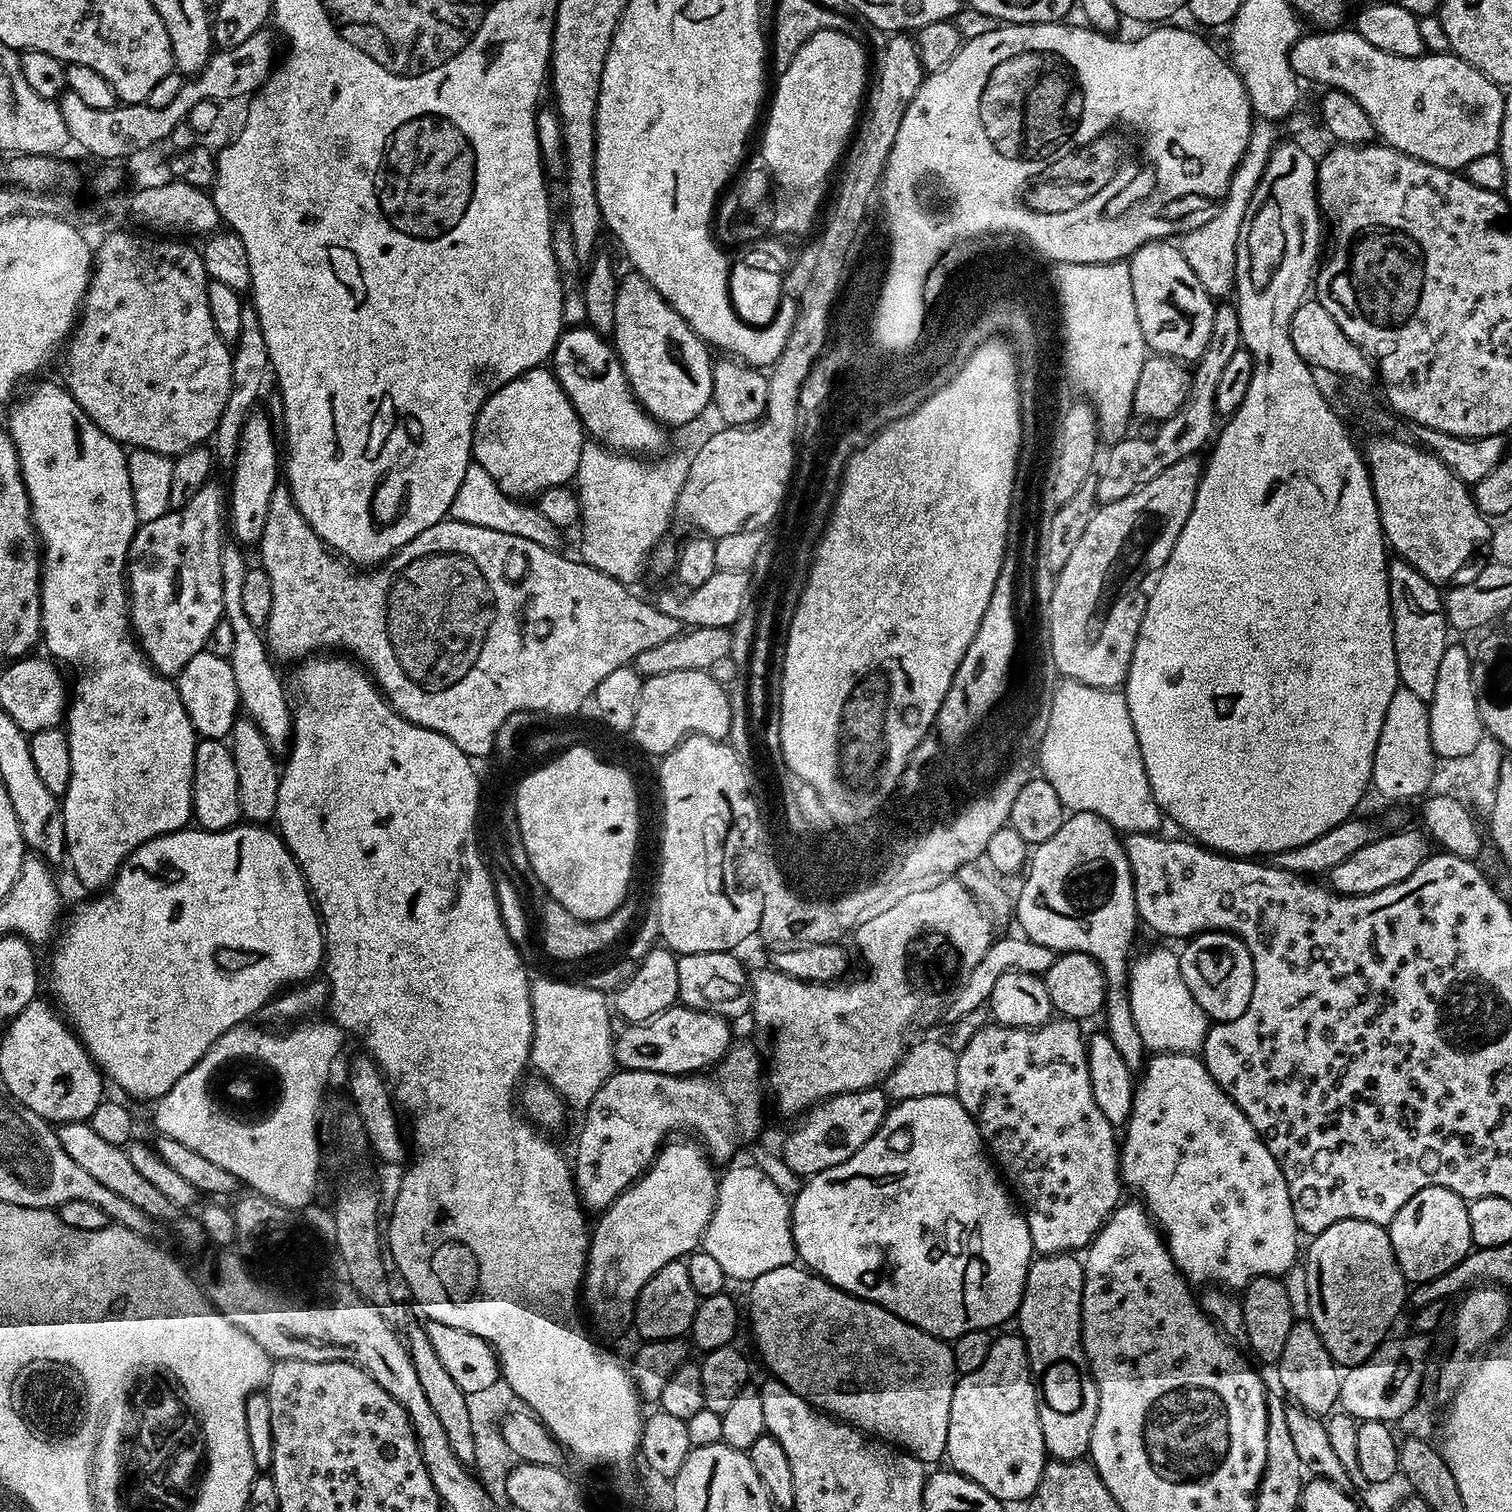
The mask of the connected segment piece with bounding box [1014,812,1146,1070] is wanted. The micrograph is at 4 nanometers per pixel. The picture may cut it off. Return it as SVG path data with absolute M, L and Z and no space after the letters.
M1073 812L1054 838L1046 838L1046 842L1031 849L1023 876L1020 897L1014 900L1014 920L1020 923L1019 931L1035 944L1057 953L1079 950L1100 963L1106 981L1107 1031L1114 1046L1118 1046L1118 1054L1126 1058L1126 1066L1143 1069L1146 1049L1134 1026L1127 989L1138 917L1132 871L1121 833L1098 814Z

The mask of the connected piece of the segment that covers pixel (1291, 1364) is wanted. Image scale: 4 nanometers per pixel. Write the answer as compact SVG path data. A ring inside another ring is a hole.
M1300 1318L1290 1326L1286 1347L1282 1349L1279 1360L1275 1361L1274 1368L1277 1378L1280 1379L1278 1387L1281 1393L1303 1412L1324 1418L1337 1407L1342 1372L1330 1350L1326 1350L1311 1320Z

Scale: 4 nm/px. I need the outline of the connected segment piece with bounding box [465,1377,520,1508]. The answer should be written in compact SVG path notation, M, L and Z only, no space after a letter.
M504 1377L495 1380L488 1388L467 1393L465 1400L466 1410L469 1411L471 1434L474 1435L475 1475L490 1494L491 1500L501 1508L507 1507L509 1496L506 1494L506 1478L512 1469L512 1455L503 1438L501 1424L510 1413L520 1408L519 1400Z

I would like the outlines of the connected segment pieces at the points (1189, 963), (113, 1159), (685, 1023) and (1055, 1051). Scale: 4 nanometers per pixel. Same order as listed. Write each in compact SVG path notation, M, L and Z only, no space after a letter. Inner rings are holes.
M1199 932L1191 937L1184 949L1179 949L1182 978L1194 994L1194 1002L1202 1006L1209 1021L1233 1020L1246 1014L1250 994L1254 994L1254 962L1250 950L1230 932Z
M79 1120L73 1124L59 1125L56 1128L56 1137L62 1142L62 1150L66 1150L66 1154L70 1154L70 1158L74 1158L74 1162L78 1162L82 1170L86 1170L86 1174L90 1174L97 1182L102 1182L106 1190L114 1190L118 1198L126 1198L126 1202L138 1206L138 1210L152 1217L153 1221L177 1219L176 1236L186 1251L196 1252L206 1244L204 1228L200 1220L196 1218L191 1220L188 1214L182 1214L181 1209L177 1208L174 1202L170 1202L170 1198L166 1198L166 1194L155 1189L146 1178L142 1178L142 1174L138 1174L138 1170L134 1170L134 1165L131 1164L125 1149L119 1144L105 1142L98 1134L94 1134L91 1123Z
M673 1006L646 1024L628 1024L614 1036L616 1062L624 1070L646 1070L671 1076L700 1074L719 1065L733 1047L732 1028L723 1016Z
M1053 1018L1046 1024L1039 1024L1036 1028L1011 1028L1005 1024L989 1022L978 1030L978 1034L974 1034L974 1038L970 1038L966 1050L959 1052L957 1058L957 1088L954 1095L974 1118L993 1161L998 1165L1003 1179L1010 1185L1015 1199L1022 1205L1033 1249L1045 1256L1076 1254L1087 1249L1096 1237L1096 1233L1100 1231L1100 1227L1108 1221L1112 1211L1122 1200L1118 1132L1113 1124L1106 1122L1106 1114L1102 1114L1102 1110L1098 1110L1098 1102L1094 1102L1094 1090L1090 1082L1090 1066L1088 1065L1088 1045L1085 1033L1080 1033L1080 1028L1081 1025L1071 1018Z

